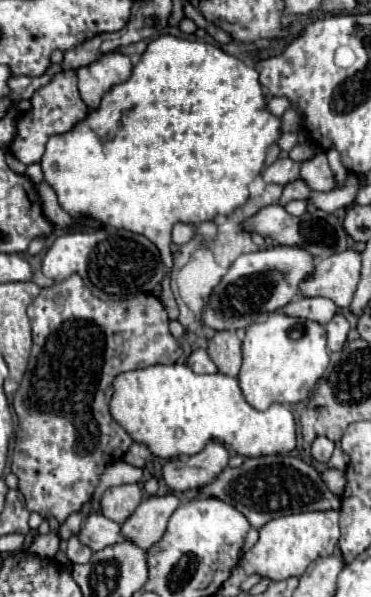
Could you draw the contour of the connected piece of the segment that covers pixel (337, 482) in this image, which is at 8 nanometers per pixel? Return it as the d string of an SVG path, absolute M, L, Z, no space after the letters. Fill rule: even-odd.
M327 469L325 473L321 473L323 481L327 483L329 491L335 493L337 497L343 495L343 489L345 489L345 471L339 471L339 469Z

